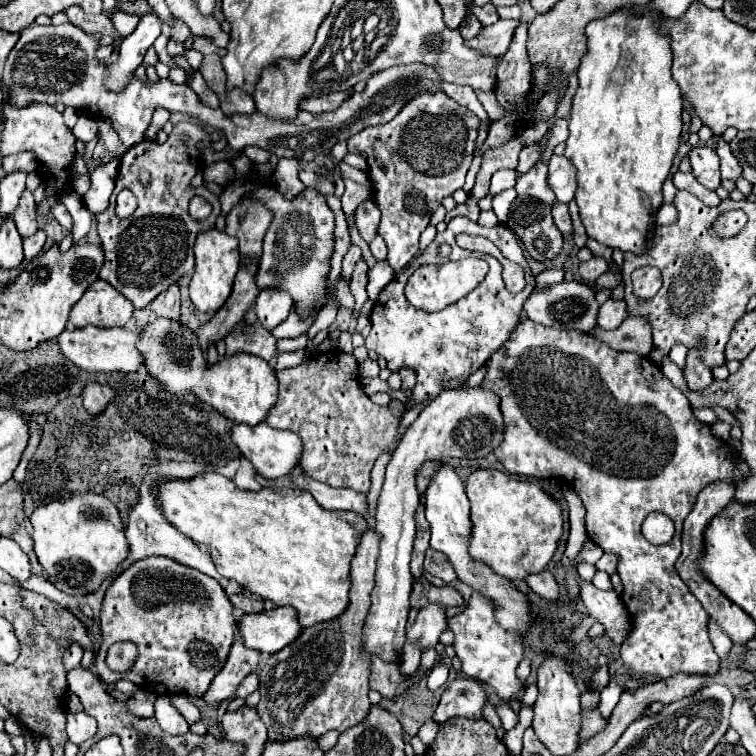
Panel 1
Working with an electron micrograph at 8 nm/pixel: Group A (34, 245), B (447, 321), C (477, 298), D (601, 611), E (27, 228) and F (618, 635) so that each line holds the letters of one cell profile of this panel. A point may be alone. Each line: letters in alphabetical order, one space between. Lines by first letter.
A
B C
D F
E

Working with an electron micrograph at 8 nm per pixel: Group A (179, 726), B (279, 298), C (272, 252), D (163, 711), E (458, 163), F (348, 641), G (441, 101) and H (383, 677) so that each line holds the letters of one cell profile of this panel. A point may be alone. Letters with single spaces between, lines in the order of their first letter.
A D
B
C
E G
F
H

